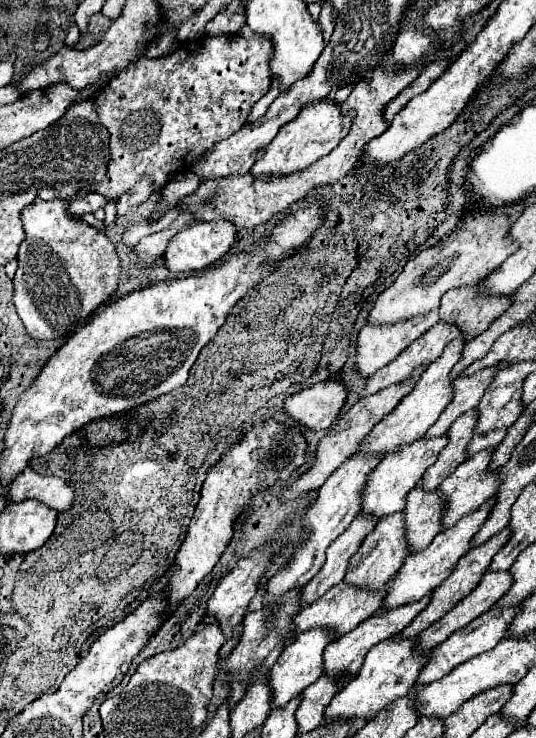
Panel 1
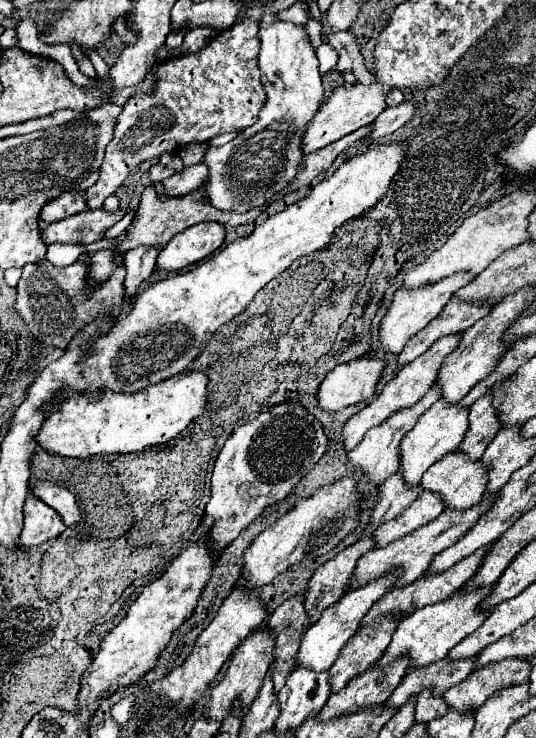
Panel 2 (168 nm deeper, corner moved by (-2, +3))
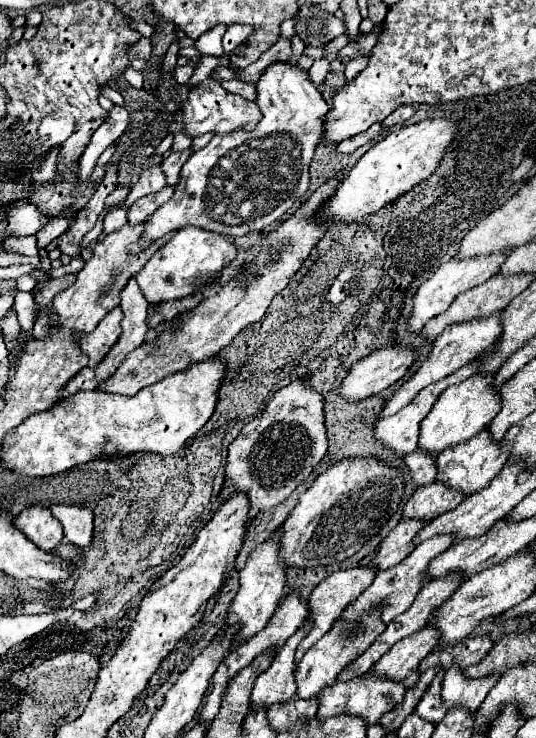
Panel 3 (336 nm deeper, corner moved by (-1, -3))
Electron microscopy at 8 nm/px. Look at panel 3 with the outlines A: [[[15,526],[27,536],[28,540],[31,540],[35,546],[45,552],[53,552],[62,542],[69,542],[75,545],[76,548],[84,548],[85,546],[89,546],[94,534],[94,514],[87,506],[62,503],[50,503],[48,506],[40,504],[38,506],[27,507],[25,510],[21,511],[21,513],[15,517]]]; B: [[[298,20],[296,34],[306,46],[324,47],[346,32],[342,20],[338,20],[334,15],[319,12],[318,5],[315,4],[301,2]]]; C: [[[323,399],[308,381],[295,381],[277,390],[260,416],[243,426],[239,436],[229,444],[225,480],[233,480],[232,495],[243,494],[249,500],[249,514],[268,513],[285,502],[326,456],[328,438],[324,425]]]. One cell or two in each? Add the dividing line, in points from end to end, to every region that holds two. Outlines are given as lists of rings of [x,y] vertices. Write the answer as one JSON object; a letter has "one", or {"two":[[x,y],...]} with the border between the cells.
{"A":{"two":[[48,506],[52,515],[60,523],[65,541]]},"B":"one","C":"one"}

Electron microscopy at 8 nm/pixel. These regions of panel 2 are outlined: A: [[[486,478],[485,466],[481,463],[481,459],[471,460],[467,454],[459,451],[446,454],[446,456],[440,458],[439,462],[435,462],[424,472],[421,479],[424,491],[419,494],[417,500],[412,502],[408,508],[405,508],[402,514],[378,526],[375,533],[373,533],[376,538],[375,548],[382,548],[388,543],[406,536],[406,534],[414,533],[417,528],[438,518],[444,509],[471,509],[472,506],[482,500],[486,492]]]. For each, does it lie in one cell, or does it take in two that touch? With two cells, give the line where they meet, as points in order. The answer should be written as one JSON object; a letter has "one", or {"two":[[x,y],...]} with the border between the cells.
{"A":{"two":[[424,490],[429,489],[436,493],[445,508]]}}

